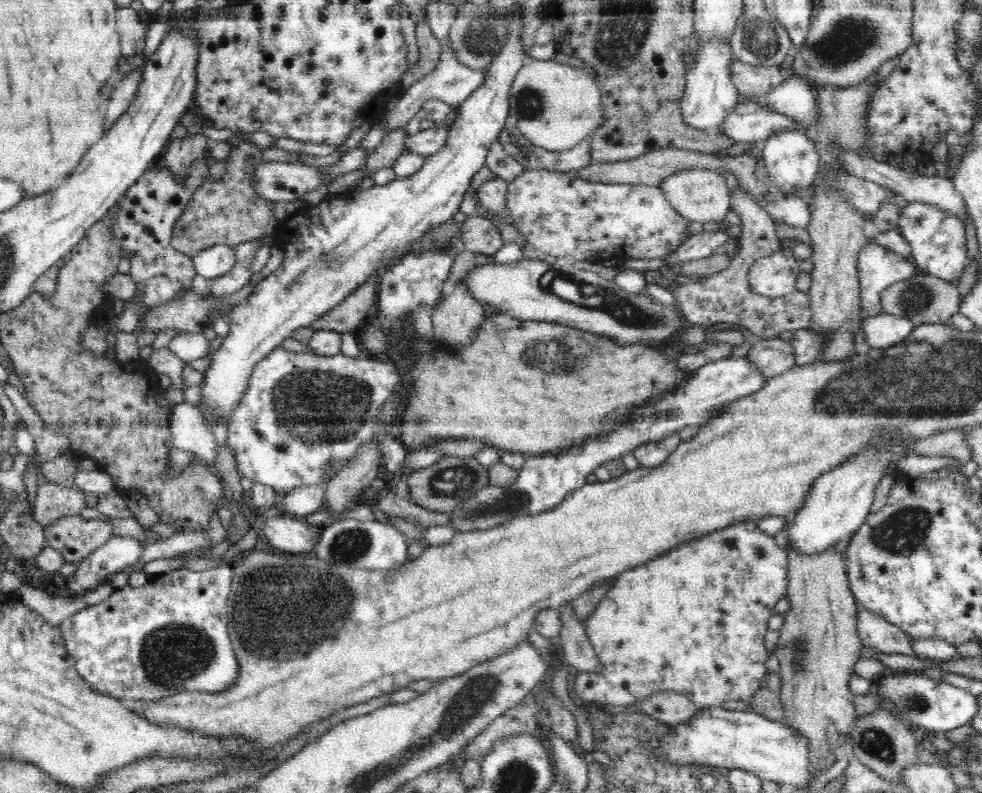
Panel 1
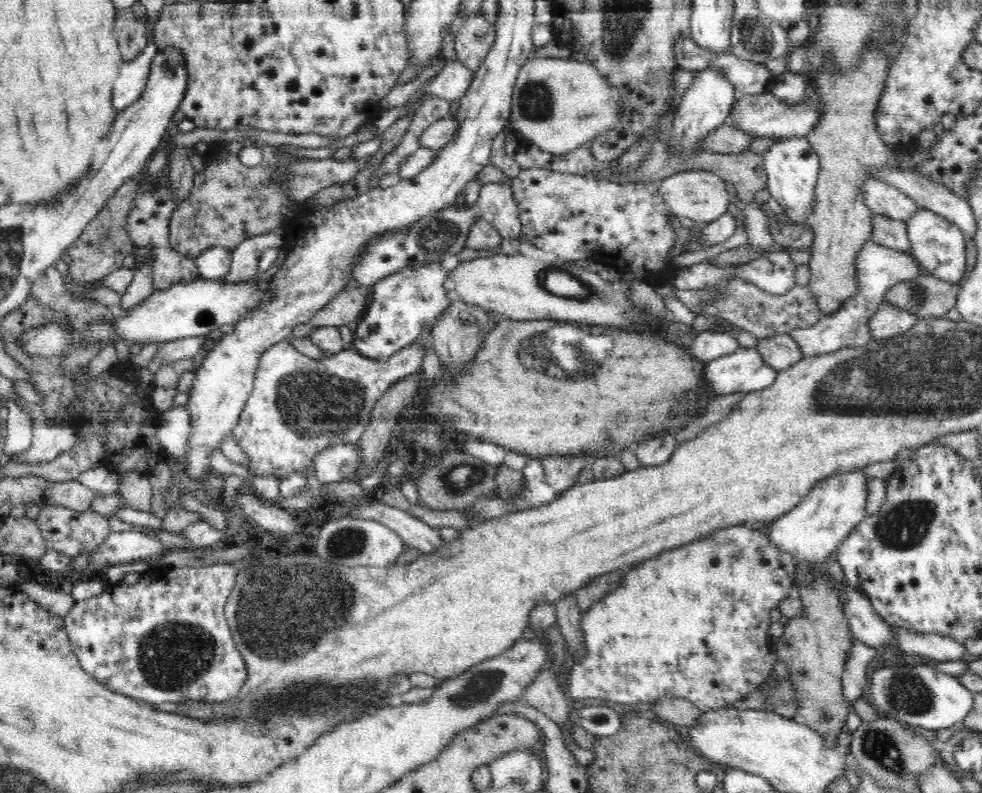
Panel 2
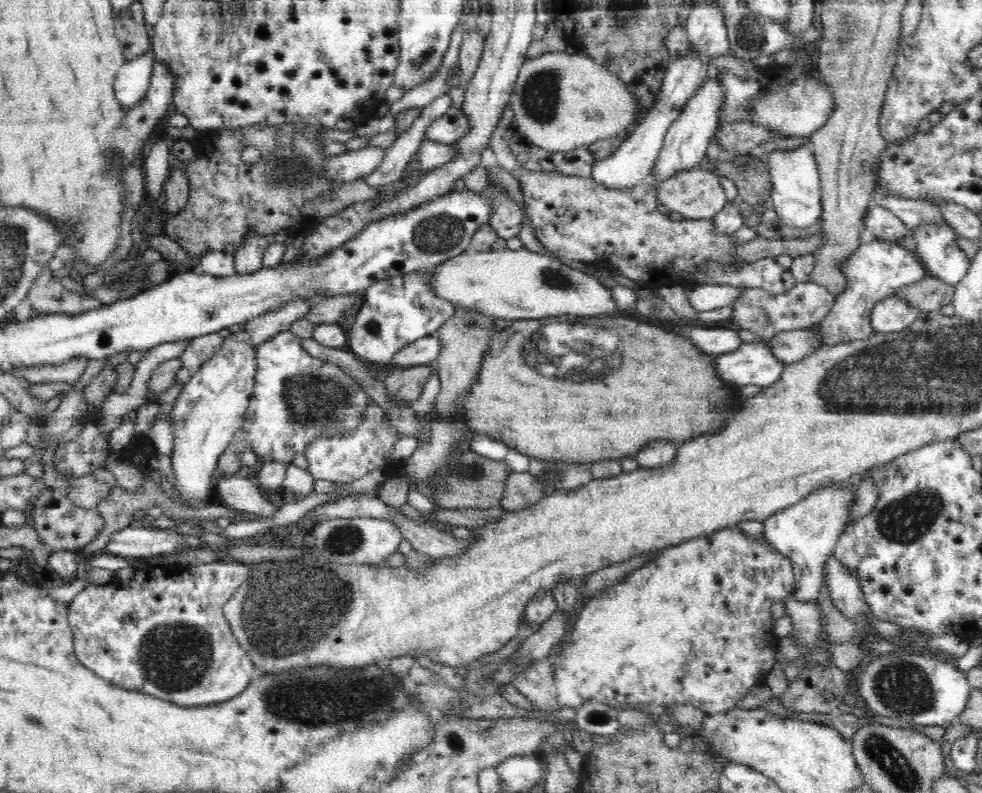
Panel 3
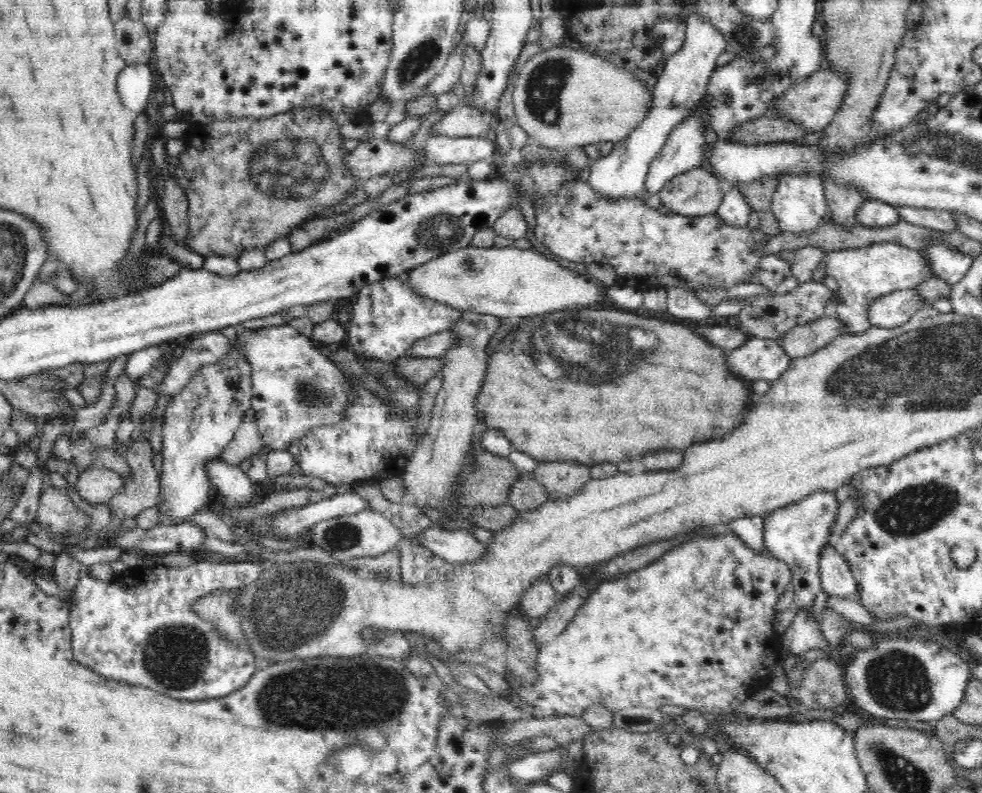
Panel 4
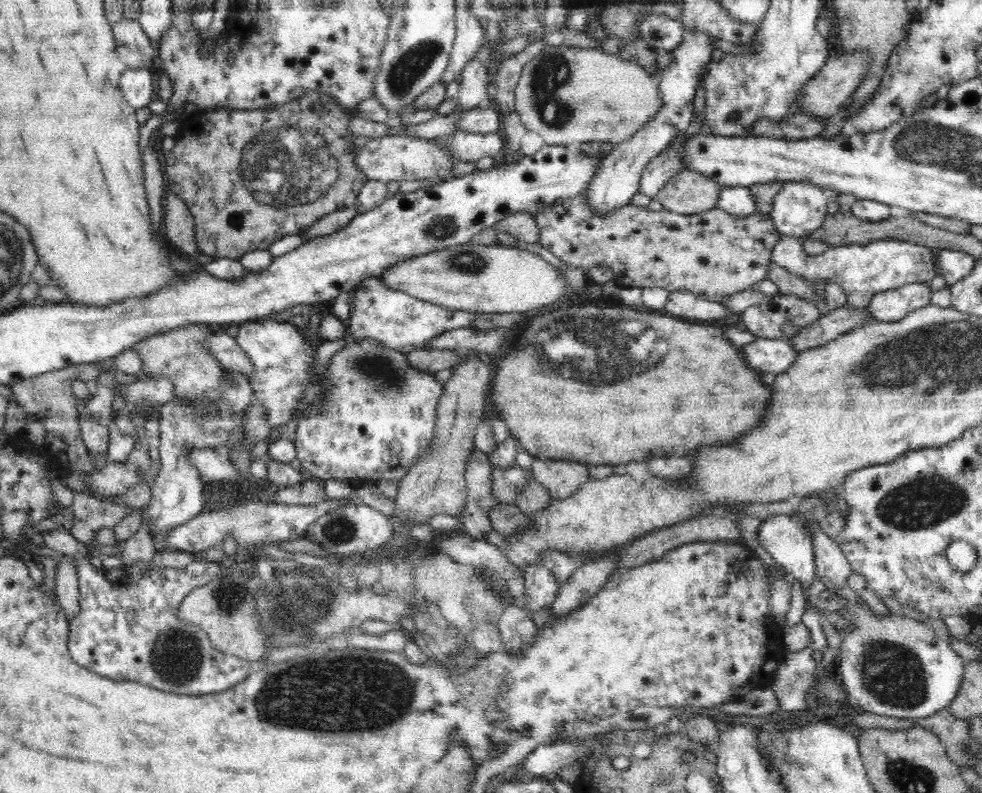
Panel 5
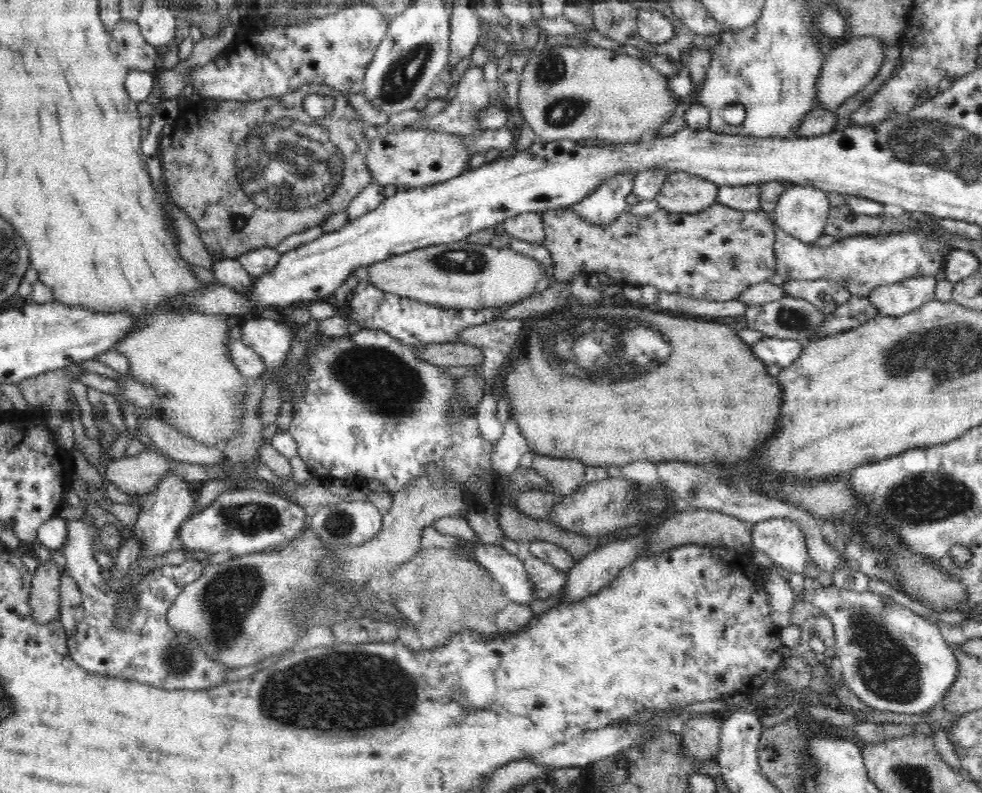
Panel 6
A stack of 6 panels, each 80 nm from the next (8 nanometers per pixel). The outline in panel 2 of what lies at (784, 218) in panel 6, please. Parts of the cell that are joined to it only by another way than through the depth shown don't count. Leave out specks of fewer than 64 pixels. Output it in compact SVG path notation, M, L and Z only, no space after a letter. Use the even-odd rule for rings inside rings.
M805 137L775 138L774 141L763 156L768 192L792 222L804 225L814 210L812 202L816 196L814 190L820 168L818 155L812 151L810 142Z

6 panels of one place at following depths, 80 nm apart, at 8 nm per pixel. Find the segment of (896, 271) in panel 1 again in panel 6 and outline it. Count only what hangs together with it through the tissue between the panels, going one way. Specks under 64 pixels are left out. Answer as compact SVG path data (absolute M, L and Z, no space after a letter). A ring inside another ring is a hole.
M775 220L776 274L767 282L775 286L790 280L830 280L850 290L853 297L868 297L878 286L890 286L906 278L935 276L942 270L946 256L952 249L948 239L932 237L924 229L894 231L879 235L857 234L834 240L830 246L820 248L802 242L791 234L780 230Z

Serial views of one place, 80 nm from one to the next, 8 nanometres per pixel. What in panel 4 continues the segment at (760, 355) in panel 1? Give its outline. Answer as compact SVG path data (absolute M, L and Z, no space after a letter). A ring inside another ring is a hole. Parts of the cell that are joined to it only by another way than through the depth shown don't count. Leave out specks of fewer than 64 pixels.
M832 312L818 320L791 328L778 340L790 360L808 356L842 333L842 321Z

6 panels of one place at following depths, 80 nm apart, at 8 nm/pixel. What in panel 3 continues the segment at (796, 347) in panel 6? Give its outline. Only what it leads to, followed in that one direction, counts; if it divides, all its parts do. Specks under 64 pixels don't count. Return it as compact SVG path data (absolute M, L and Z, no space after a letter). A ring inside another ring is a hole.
M765 341L742 343L738 350L716 356L718 378L730 388L755 384L766 388L780 380L785 368Z

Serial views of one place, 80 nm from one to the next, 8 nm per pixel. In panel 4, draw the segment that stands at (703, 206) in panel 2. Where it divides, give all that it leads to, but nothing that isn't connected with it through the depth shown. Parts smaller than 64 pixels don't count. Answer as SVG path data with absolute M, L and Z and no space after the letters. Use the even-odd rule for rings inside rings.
M698 166L675 176L657 193L664 206L685 219L716 213L724 198L725 186L713 173Z

